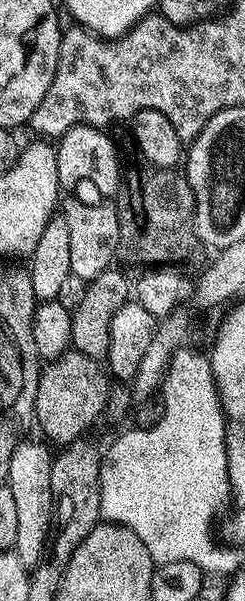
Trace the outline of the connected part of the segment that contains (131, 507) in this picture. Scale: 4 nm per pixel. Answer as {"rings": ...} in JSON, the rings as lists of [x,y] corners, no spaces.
{"rings":[[[182,347],[178,349],[177,354],[171,359],[169,369],[165,373],[163,382],[163,415],[159,419],[159,423],[155,423],[155,427],[150,429],[130,428],[130,433],[121,433],[113,441],[113,446],[109,450],[104,450],[101,459],[101,515],[106,522],[114,525],[122,525],[131,531],[135,531],[135,535],[139,535],[139,539],[143,539],[143,547],[147,547],[147,551],[151,555],[154,566],[163,563],[179,563],[180,561],[190,561],[195,563],[201,570],[209,571],[217,565],[221,553],[217,550],[213,543],[213,535],[210,530],[213,527],[213,516],[217,507],[221,503],[221,497],[228,498],[229,491],[229,472],[225,463],[225,416],[221,412],[221,401],[217,398],[217,385],[213,382],[213,368],[209,365],[209,358],[203,352],[196,353],[193,349]]]}

